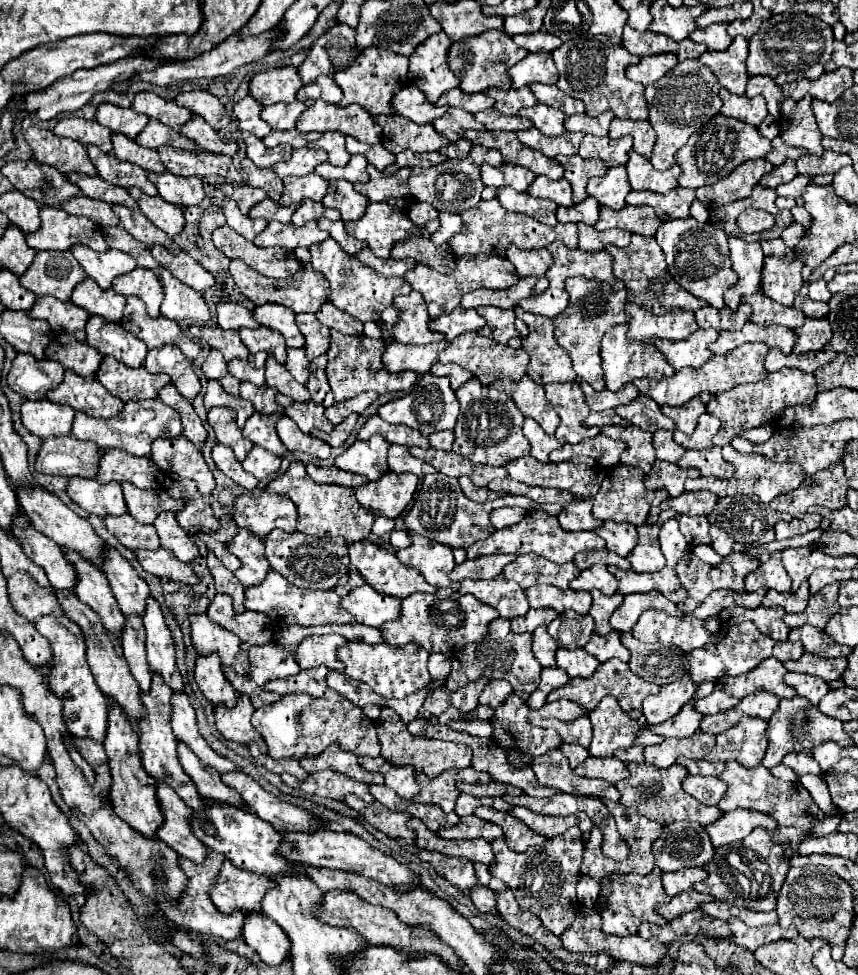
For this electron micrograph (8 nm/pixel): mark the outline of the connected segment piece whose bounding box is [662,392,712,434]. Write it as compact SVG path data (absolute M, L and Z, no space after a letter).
M703 392L696 396L696 398L692 398L688 404L682 404L682 406L678 406L678 408L668 408L668 406L664 406L662 412L676 422L676 428L678 428L678 430L682 430L684 434L692 434L694 428L696 428L696 424L698 424L700 414L707 412L706 404L710 398L712 398L710 393Z

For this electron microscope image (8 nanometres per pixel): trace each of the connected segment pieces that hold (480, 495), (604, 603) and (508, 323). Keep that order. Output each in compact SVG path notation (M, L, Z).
M460 476L460 478L458 478L458 484L460 484L464 496L468 496L468 498L474 500L474 502L488 502L488 500L494 500L494 498L500 496L498 492L490 492L488 488L478 488L478 486L474 486L468 476Z
M592 590L592 608L590 608L590 616L594 618L594 632L604 636L612 630L612 626L608 624L612 612L624 602L624 596L622 594L612 594L612 596L604 596L602 592L596 592Z
M480 306L476 308L476 312L486 320L486 326L480 330L482 336L488 336L502 344L518 336L518 330L514 326L514 320L516 320L514 310L502 310L496 306Z

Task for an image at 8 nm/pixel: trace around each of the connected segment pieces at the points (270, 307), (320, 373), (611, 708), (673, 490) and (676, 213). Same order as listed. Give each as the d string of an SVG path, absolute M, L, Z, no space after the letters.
M262 304L254 310L254 320L262 326L278 330L286 338L288 348L302 348L304 336L300 334L294 322L294 316L296 314L290 308L280 306L280 304Z
M318 356L316 360L310 362L310 378L306 384L312 394L312 402L316 402L320 406L334 404L334 396L328 386L328 380L326 380L326 362L328 362L326 356Z
M614 696L602 698L602 702L588 714L592 720L592 742L590 742L590 756L608 758L618 748L630 748L634 744L640 746L654 746L660 744L664 738L652 734L646 726L640 726L636 720L626 716L618 700Z
M656 460L652 464L652 470L646 474L644 484L646 484L648 490L666 488L670 492L670 496L680 496L684 492L686 478L698 478L698 472L680 470L678 464L670 464L670 462Z
M674 188L672 192L666 194L656 194L656 192L630 192L626 196L626 202L632 206L642 206L648 204L652 206L660 220L676 220L676 218L688 218L690 216L690 204L696 198L694 190L690 188Z

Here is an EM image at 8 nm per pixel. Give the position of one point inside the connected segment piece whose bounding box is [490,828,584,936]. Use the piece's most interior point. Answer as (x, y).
(543, 879)

